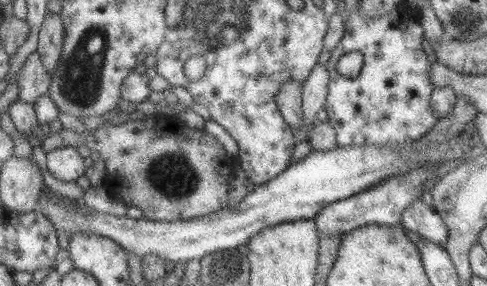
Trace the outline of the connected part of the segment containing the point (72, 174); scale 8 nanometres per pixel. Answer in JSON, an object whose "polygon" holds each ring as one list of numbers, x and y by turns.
{"polygon":[[62,147,46,152,47,171,58,180,77,182,88,171,89,161,83,159,76,148]]}

